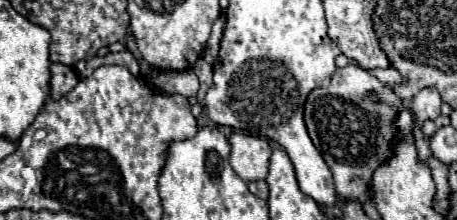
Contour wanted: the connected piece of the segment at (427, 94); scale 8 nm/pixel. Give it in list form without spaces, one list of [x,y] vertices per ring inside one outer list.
[[[423,88],[419,94],[413,96],[411,100],[411,110],[417,116],[419,122],[423,120],[435,120],[439,116],[439,108],[441,108],[441,96],[437,92],[437,88]]]

